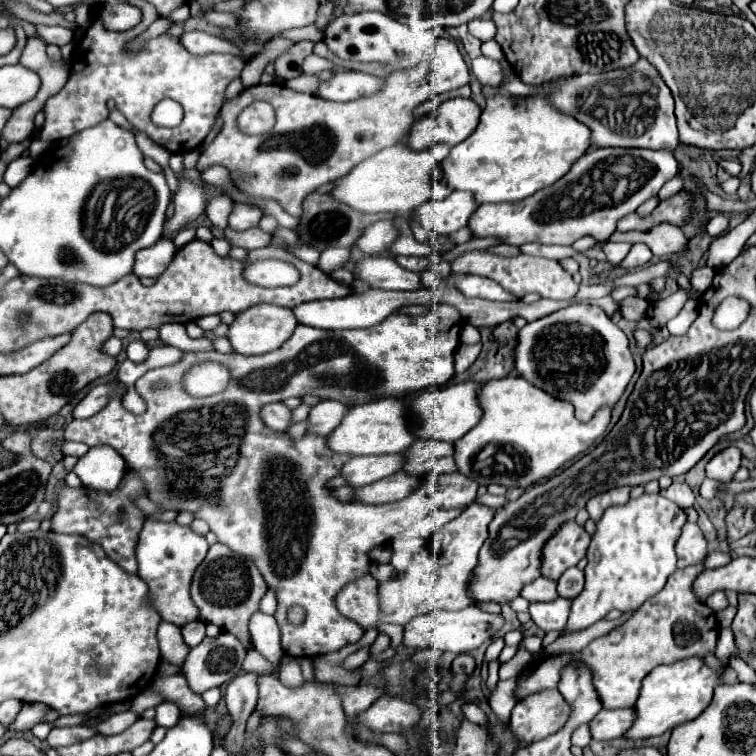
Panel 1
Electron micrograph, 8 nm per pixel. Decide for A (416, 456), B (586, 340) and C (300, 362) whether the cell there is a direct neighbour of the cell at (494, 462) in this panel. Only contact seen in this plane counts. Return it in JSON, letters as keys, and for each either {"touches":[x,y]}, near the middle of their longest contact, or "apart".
{"A":{"touches":[455,458]},"B":{"touches":[562,398]},"C":{"touches":[469,477]}}

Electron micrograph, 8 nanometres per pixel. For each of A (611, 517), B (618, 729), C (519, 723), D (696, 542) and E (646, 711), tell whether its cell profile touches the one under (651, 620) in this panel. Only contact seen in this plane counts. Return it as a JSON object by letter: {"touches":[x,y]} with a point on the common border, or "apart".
{"A":{"touches":[655,593]},"B":{"touches":[618,708]},"C":{"touches":[537,691]},"D":{"touches":[690,565]},"E":{"touches":[682,659]}}

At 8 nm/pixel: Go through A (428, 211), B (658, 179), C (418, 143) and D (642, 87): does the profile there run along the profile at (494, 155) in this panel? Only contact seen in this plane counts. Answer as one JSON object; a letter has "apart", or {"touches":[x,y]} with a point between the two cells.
{"A":{"touches":[469,191]},"B":{"touches":[536,191]},"C":{"touches":[472,131]},"D":{"touches":[568,114]}}

